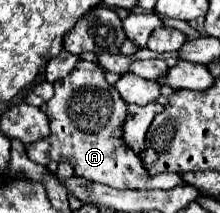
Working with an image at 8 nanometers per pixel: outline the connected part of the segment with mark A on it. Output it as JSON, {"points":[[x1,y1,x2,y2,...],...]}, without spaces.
{"points":[[81,59,77,67,79,69,73,69,67,77,63,77,63,81,53,83,55,85,55,97,51,97,51,101,47,101,47,105,41,105,43,113,51,121,51,137,27,145,29,157,33,157,35,161,45,161,37,160,37,153,46,153,49,155,50,161,71,163,75,169,75,177,95,181,95,183,103,183,103,185,109,185,115,189,171,189,177,185,186,185,177,173,161,173,161,175,151,177,147,173,147,169,143,169,141,159,135,157,131,149,127,149,127,145,123,143,123,139,119,135,119,131,123,127,125,113,127,113,127,103,119,97,117,89,105,81,103,71,97,67,97,63]]}

